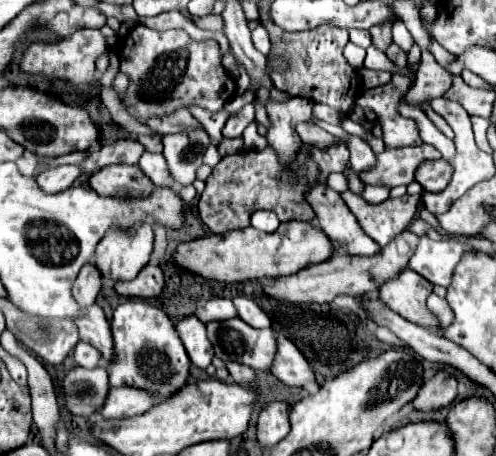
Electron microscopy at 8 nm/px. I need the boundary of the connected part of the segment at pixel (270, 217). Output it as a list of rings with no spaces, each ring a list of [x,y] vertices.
[[[260,210],[260,212],[252,214],[252,226],[256,230],[262,230],[262,232],[276,232],[276,228],[280,226],[280,220],[274,212]]]

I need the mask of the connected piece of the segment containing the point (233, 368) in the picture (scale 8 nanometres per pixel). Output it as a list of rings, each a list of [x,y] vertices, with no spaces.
[[[228,362],[228,372],[230,372],[232,380],[238,384],[252,384],[256,378],[256,372],[252,368],[238,364],[238,362]]]

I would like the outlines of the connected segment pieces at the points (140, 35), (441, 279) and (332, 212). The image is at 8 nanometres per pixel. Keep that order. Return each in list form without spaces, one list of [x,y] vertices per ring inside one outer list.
[[[138,24],[124,38],[120,50],[120,70],[130,78],[124,102],[138,118],[164,116],[188,104],[218,112],[236,94],[236,82],[226,74],[220,58],[216,40],[196,42],[184,30],[158,32]]]
[[[420,240],[420,248],[410,258],[410,268],[424,276],[432,284],[448,286],[452,278],[452,268],[460,262],[460,256],[472,250],[460,242],[434,242],[434,240]]]
[[[318,184],[308,190],[306,202],[312,206],[316,220],[326,236],[330,240],[342,242],[344,248],[340,250],[340,254],[374,256],[376,252],[380,252],[380,246],[366,236],[356,216],[348,210],[338,192]]]

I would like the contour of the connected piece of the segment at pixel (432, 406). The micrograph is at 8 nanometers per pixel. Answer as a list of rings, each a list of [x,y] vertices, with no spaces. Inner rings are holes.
[[[440,370],[436,376],[426,380],[422,388],[418,390],[416,398],[412,400],[414,410],[418,412],[436,412],[440,408],[446,408],[456,398],[456,378],[444,370]]]

